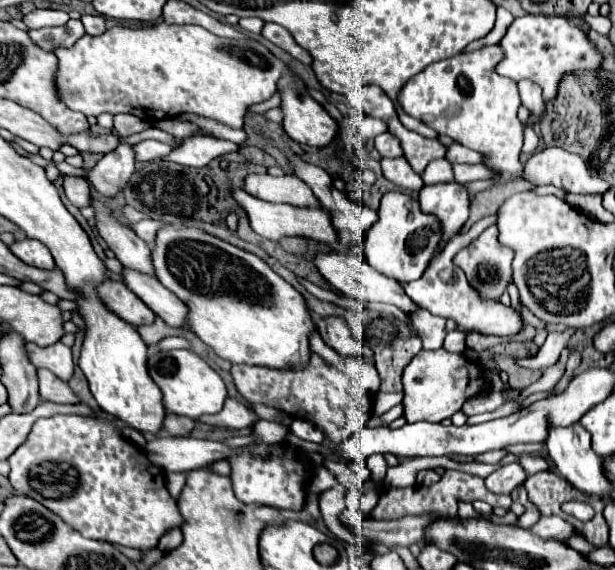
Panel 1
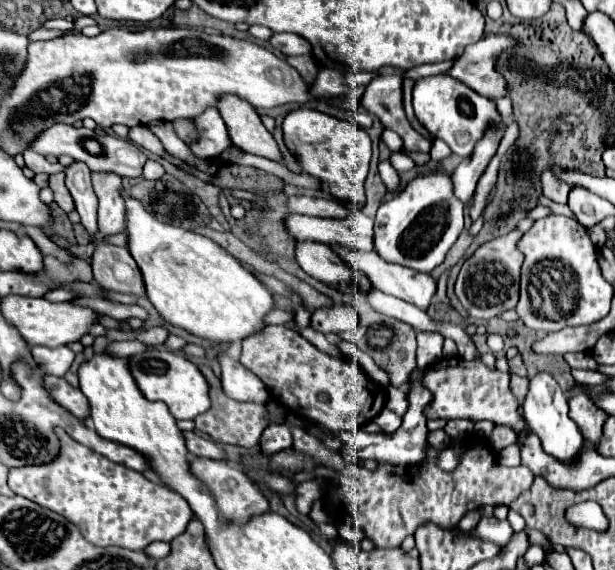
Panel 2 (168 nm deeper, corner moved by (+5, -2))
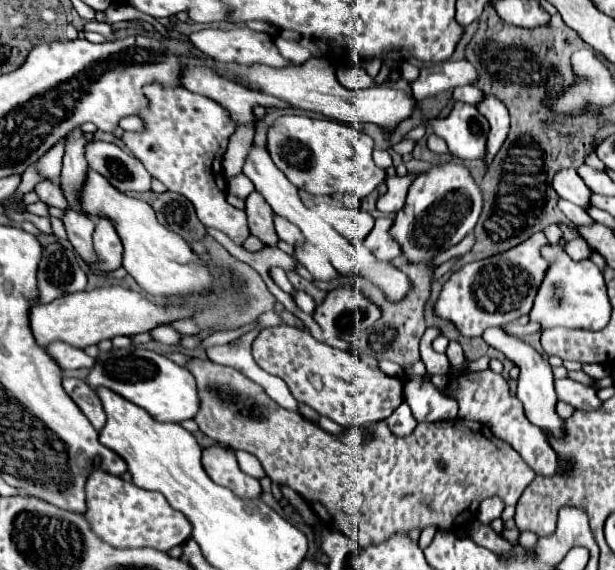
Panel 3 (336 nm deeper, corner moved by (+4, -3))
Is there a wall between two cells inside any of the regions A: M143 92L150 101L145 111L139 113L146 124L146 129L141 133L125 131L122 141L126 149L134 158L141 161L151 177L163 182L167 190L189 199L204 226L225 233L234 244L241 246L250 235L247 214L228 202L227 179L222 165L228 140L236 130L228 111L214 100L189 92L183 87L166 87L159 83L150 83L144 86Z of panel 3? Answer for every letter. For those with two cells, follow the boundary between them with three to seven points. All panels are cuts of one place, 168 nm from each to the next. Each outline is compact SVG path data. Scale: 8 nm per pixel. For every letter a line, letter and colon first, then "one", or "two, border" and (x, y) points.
A: one

